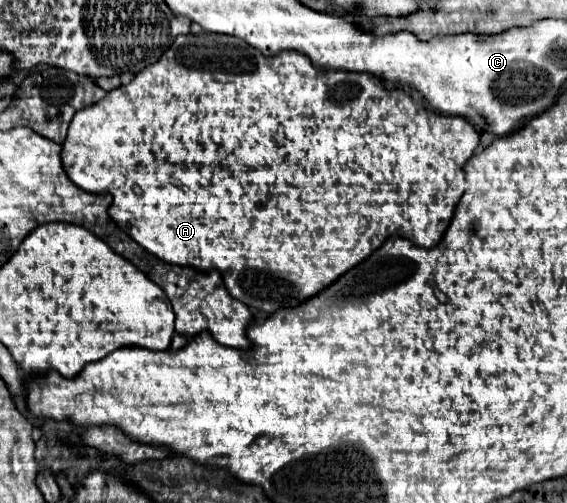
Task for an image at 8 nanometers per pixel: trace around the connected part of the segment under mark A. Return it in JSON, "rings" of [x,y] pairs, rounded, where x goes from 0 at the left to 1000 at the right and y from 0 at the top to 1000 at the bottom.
{"rings":[[[330,66],[312,74],[287,113],[263,129],[263,137],[242,145],[231,165],[192,181],[178,201],[132,225],[118,276],[108,288],[108,320],[118,352],[136,372],[153,384],[192,384],[199,392],[192,416],[196,435],[252,495],[305,527],[330,527],[351,539],[383,535],[407,590],[429,598],[436,610],[481,622],[566,579],[601,543],[640,519],[658,495],[668,495],[690,467],[714,471],[739,491],[767,491],[792,451],[799,416],[820,380],[817,328],[841,288],[845,268],[817,233],[764,225],[750,209],[732,205],[711,177],[679,185],[679,177],[672,177],[658,153],[644,153],[644,145],[566,141],[534,105],[467,113],[418,74]]]}

